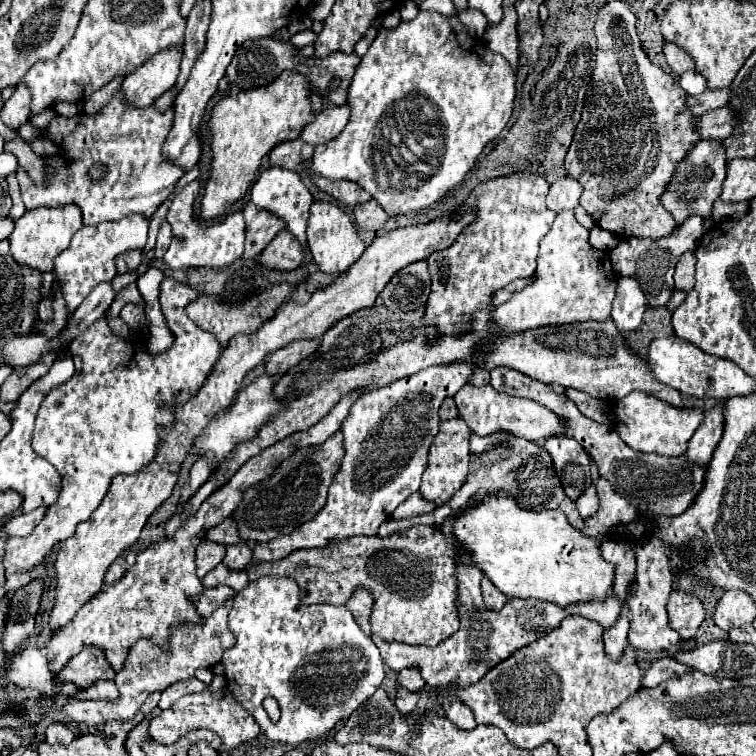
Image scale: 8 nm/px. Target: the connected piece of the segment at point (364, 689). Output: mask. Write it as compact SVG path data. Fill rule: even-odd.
M262 576L250 582L234 598L234 606L228 614L228 628L234 634L234 646L224 650L220 664L224 666L226 686L234 700L248 710L260 724L260 730L268 740L284 744L300 744L328 734L340 720L346 720L362 702L366 702L384 680L384 662L378 646L360 630L346 606L302 606L298 598L298 586L290 578ZM266 696L276 698L282 710L280 722L270 722L262 708Z

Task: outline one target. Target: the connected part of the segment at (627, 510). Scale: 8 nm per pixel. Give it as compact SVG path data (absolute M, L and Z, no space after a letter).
M600 478L596 484L596 490L600 498L600 510L592 518L586 518L584 534L598 538L606 534L614 524L628 524L638 516L634 506L630 506L626 498L620 498L606 480Z

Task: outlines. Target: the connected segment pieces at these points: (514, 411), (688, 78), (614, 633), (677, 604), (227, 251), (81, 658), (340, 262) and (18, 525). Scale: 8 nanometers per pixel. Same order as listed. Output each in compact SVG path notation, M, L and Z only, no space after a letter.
M466 384L466 386L462 386L462 390L458 390L454 400L456 400L458 412L464 418L464 422L478 436L488 436L490 432L506 430L506 432L518 434L520 438L526 438L526 440L544 442L550 436L566 432L566 422L562 422L562 418L556 412L552 412L550 408L546 408L530 398L516 398L516 396L508 396L504 392L496 392L492 386Z
M686 72L680 76L680 86L688 92L688 94L702 94L708 84L706 84L706 78L702 78L702 74L698 72Z
M620 616L618 622L604 634L604 644L606 644L606 654L610 660L622 658L626 646L628 646L628 632L630 632L630 622L626 616Z
M674 590L668 600L670 626L682 636L692 638L704 620L704 608L694 594Z
M194 180L182 188L168 210L166 220L172 224L172 244L164 254L164 266L168 270L190 270L190 268L222 268L240 258L244 250L244 218L242 212L230 214L220 224L204 224L194 218L194 198L200 190L200 182Z
M86 646L80 654L70 658L66 666L56 674L60 682L74 682L76 686L90 686L98 680L114 680L116 672L106 662L106 656L96 646Z
M316 200L310 208L310 218L308 218L308 246L314 256L314 262L320 266L322 272L326 274L340 274L344 272L352 262L360 258L364 252L364 242L358 238L356 226L352 224L350 216L340 210L334 202L320 202Z
M40 506L40 508L36 508L30 514L18 514L18 516L14 516L6 524L6 534L10 534L10 536L28 536L34 530L34 526L44 518L46 510L48 510L46 506Z

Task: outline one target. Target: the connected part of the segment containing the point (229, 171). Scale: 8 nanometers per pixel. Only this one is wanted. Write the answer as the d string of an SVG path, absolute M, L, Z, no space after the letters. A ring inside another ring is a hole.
M286 70L270 86L226 96L212 108L208 120L212 164L200 202L200 218L204 222L226 216L232 204L238 202L254 182L260 160L276 144L298 138L302 128L316 118L316 114L324 108L324 100L310 90L312 88L302 74Z

